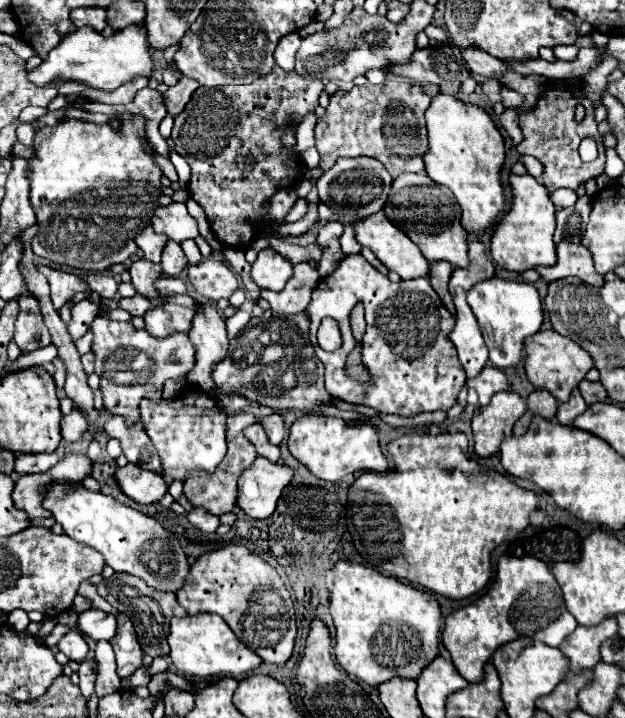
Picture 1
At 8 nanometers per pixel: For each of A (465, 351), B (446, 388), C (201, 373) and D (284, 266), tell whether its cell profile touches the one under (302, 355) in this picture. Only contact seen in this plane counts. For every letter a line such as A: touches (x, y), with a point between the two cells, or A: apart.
A: apart
B: touches (317, 356)
C: touches (213, 368)
D: apart

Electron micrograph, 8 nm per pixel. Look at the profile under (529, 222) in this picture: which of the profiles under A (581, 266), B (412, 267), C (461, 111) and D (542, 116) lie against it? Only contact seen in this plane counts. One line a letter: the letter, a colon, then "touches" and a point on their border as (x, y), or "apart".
A: touches (550, 265)
B: apart
C: touches (500, 216)
D: touches (544, 186)

